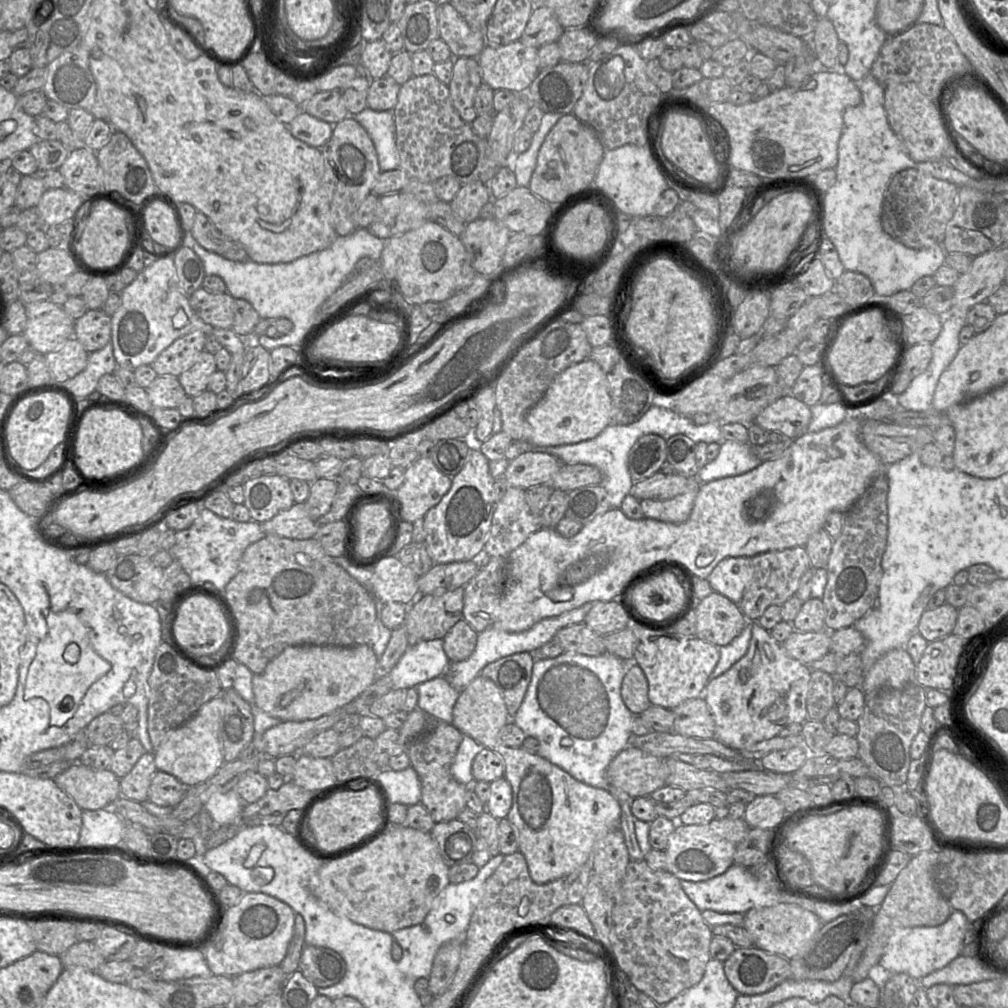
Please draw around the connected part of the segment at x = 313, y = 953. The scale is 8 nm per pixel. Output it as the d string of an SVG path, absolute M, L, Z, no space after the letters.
M305 945L299 970L316 988L327 988L342 980L346 973L346 963L330 948Z

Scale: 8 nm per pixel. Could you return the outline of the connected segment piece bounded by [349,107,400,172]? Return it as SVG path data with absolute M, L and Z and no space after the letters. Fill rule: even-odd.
M366 107L353 116L372 139L381 172L394 170L400 165L396 147L396 131L393 110L376 111Z

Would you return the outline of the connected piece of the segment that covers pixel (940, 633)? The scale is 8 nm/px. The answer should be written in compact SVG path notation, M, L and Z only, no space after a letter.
M944 603L933 610L925 610L920 618L917 632L927 641L945 637L955 628L958 618L958 609L951 604Z

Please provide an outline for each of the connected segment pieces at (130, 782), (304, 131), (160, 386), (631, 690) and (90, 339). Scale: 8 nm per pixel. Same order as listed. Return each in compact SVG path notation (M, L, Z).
M145 752L132 770L120 779L120 794L140 803L149 801L148 791L156 771L154 753Z
M303 110L285 125L295 138L316 148L321 148L326 144L333 133L331 123L320 120Z
M159 376L146 388L153 408L177 408L186 393L177 377Z
M629 663L621 685L621 697L634 716L640 715L650 705L648 681L636 663Z
M88 309L74 321L74 335L90 353L103 348L111 340L111 316L102 309Z

